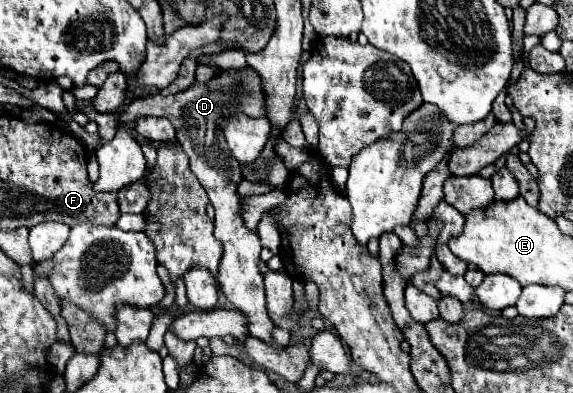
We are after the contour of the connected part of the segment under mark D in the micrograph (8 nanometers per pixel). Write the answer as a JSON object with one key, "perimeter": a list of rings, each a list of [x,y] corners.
{"perimeter":[[[251,68],[225,70],[221,76],[213,78],[209,84],[193,84],[189,90],[173,94],[173,96],[155,94],[151,98],[133,100],[129,106],[119,110],[119,122],[129,122],[141,116],[163,116],[171,120],[171,124],[177,130],[177,142],[189,156],[191,172],[201,182],[201,186],[205,188],[215,208],[215,220],[213,220],[215,232],[213,234],[223,244],[223,256],[217,268],[217,284],[227,296],[227,300],[249,316],[251,336],[279,348],[279,344],[271,338],[271,330],[275,326],[267,314],[263,276],[257,266],[261,242],[259,242],[257,232],[249,230],[241,218],[241,198],[237,194],[237,186],[243,180],[241,164],[235,162],[235,158],[231,158],[227,150],[227,142],[223,138],[225,120],[239,110],[249,116],[267,116],[261,78]]]}

